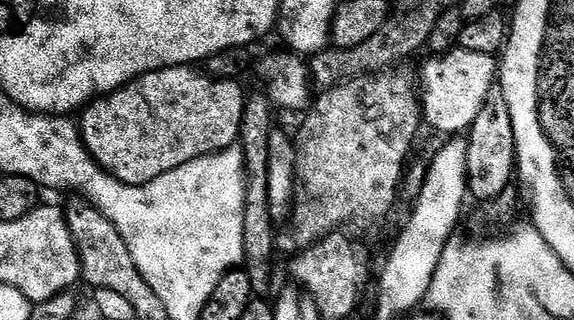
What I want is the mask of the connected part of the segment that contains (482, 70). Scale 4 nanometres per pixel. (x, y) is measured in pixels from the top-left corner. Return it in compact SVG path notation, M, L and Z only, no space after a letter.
M463 49L432 58L424 67L422 119L427 126L429 123L434 130L441 131L444 137L456 137L471 128L478 113L482 113L488 103L498 83L498 63L491 55Z

